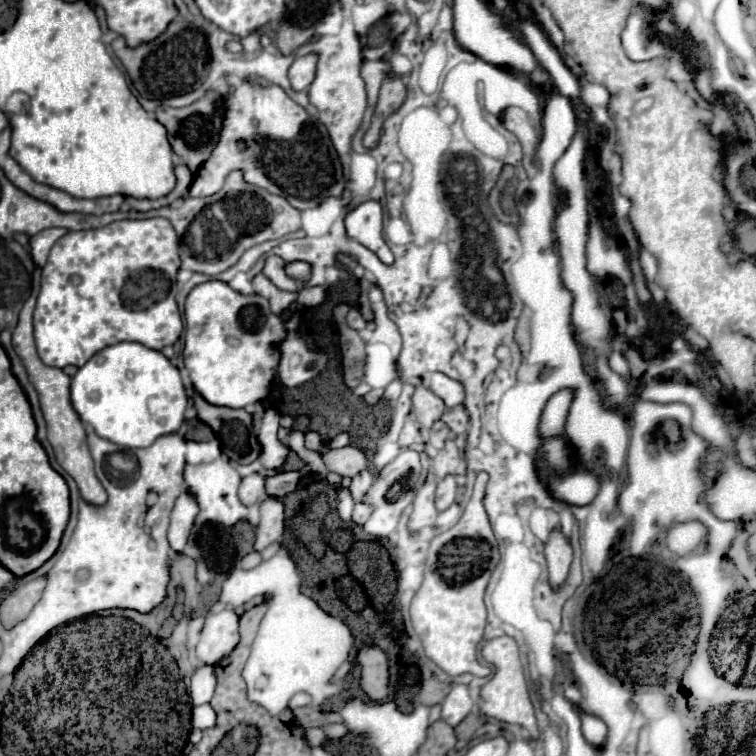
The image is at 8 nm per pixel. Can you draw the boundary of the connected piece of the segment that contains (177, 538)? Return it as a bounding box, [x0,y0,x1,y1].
[168,490,198,552]

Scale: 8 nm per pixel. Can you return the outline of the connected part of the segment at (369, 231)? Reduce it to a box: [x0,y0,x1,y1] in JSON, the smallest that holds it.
[346,200,394,264]

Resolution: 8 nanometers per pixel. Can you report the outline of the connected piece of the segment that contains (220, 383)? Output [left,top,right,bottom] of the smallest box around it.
[184,280,288,408]

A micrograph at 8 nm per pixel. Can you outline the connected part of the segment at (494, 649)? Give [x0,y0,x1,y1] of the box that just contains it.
[478,636,538,740]

